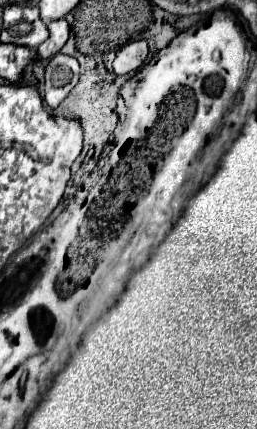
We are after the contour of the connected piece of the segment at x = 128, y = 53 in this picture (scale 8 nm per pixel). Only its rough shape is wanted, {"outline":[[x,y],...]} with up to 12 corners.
{"outline":[[130,41],[116,53],[114,73],[136,73],[148,57],[146,41]]}

